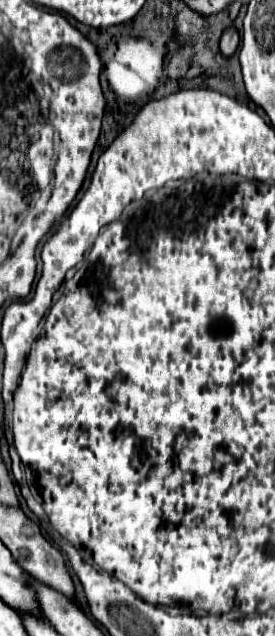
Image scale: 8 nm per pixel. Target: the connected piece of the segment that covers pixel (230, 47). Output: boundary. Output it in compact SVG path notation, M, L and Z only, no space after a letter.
M234 25L226 27L226 29L224 29L224 33L222 33L222 39L220 39L222 53L224 53L226 57L230 57L230 55L236 51L238 41L240 41L240 37L238 37L238 29L236 29Z

